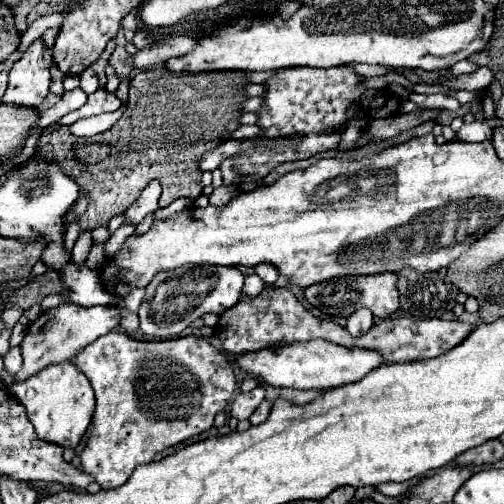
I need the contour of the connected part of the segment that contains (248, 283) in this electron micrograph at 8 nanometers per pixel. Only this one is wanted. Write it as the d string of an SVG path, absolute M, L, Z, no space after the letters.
M249 274L245 278L241 296L259 296L259 292L263 292L263 288L265 288L265 282L257 274Z

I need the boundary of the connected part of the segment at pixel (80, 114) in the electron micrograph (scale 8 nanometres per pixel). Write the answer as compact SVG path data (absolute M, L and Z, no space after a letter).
M99 88L97 92L93 92L89 98L87 98L87 104L81 106L81 108L70 112L63 116L58 125L70 126L78 119L87 118L87 116L95 116L95 114L103 114L103 112L115 112L121 108L121 102L115 94L109 94L105 88Z

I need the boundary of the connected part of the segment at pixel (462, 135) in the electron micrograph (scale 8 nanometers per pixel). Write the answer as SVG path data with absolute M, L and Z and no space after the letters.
M475 120L471 124L463 124L461 130L457 132L457 138L461 142L485 142L485 140L491 140L491 136L493 136L493 130L481 120Z

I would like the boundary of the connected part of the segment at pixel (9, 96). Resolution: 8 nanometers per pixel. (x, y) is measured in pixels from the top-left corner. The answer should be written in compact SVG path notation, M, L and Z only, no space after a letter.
M41 40L33 42L23 58L15 62L15 66L9 72L9 86L3 96L3 104L11 106L27 106L37 108L45 100L51 84L49 74L51 54L45 48Z

